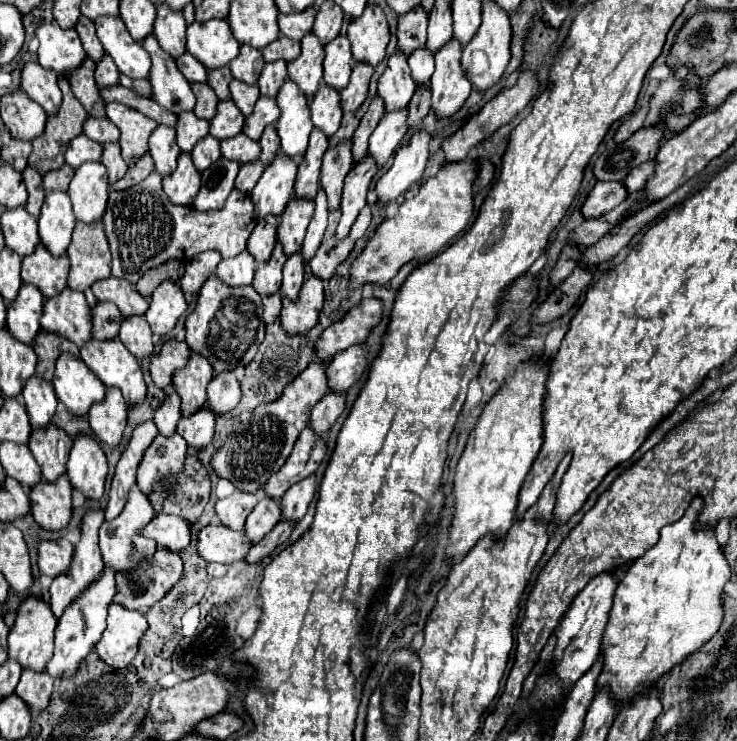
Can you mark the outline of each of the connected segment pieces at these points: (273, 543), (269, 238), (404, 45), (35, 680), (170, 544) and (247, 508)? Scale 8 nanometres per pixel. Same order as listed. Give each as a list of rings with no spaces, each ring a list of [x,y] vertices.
[[[284,520],[284,522],[278,522],[258,544],[252,546],[250,554],[246,556],[246,562],[258,562],[262,558],[266,558],[276,546],[280,546],[282,542],[288,540],[288,536],[292,534],[292,528],[294,528],[294,520]]]
[[[266,218],[266,222],[258,222],[248,238],[248,252],[254,256],[258,264],[266,264],[276,246],[276,228],[278,218]]]
[[[422,6],[398,18],[398,50],[410,56],[416,48],[422,48],[426,44],[426,28],[428,14],[422,10]]]
[[[22,670],[16,694],[32,712],[44,712],[52,700],[52,684],[54,680],[46,672],[34,674],[32,670]]]
[[[158,514],[142,534],[156,540],[160,546],[166,546],[174,552],[184,550],[190,544],[190,530],[192,524],[184,520],[182,516],[170,516],[170,514]]]
[[[234,492],[232,496],[216,502],[216,516],[222,524],[230,526],[232,530],[244,530],[248,514],[256,506],[256,496],[246,492]]]

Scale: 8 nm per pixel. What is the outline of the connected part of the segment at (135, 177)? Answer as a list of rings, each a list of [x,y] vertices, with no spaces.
[[[144,154],[132,168],[128,168],[126,176],[124,176],[122,180],[118,180],[118,182],[116,182],[114,186],[110,186],[110,188],[114,188],[114,190],[126,190],[126,188],[142,182],[144,178],[148,178],[148,176],[152,174],[152,170],[154,170],[152,156],[150,156],[150,154]]]

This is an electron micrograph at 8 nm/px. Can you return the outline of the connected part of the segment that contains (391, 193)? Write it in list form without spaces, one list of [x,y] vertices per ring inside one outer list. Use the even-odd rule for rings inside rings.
[[[414,132],[410,142],[398,148],[392,168],[376,182],[378,204],[388,204],[404,196],[414,184],[420,182],[428,162],[428,132]]]

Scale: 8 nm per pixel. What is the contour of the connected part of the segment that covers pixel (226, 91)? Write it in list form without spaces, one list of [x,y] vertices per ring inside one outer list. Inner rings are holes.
[[[228,66],[218,68],[218,70],[212,70],[208,74],[208,84],[212,86],[212,90],[216,92],[216,96],[220,100],[230,100],[230,88],[228,88],[228,84],[230,84],[232,78],[234,76],[232,76],[232,72],[230,72]]]

